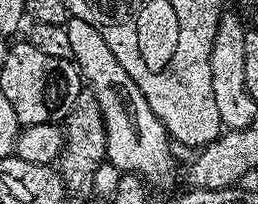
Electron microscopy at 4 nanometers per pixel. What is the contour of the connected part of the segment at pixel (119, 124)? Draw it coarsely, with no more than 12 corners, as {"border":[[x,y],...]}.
{"border":[[143,93],[96,95],[106,158],[152,182],[170,171],[169,135]]}

